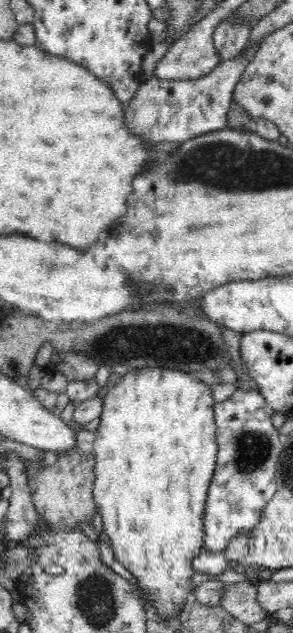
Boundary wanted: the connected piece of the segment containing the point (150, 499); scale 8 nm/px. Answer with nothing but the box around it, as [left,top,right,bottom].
[91,367,218,617]

